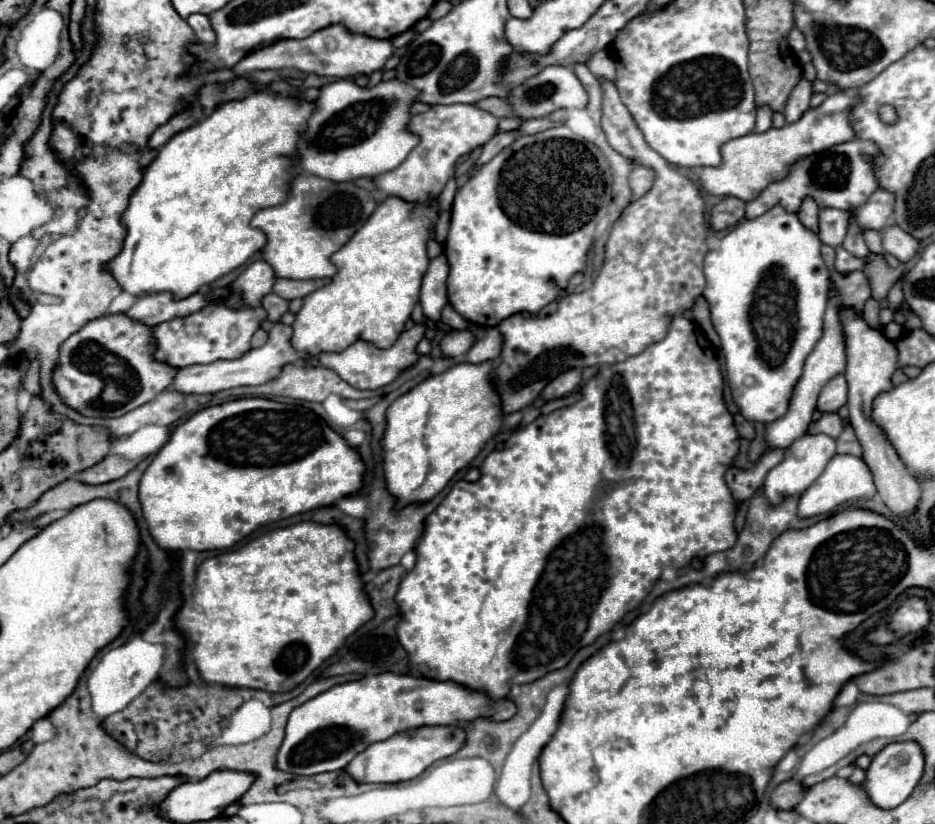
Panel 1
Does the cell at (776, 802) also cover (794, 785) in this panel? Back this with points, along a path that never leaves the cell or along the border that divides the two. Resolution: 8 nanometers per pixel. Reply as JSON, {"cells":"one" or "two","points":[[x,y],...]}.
{"cells":"one","points":[[781,791]]}

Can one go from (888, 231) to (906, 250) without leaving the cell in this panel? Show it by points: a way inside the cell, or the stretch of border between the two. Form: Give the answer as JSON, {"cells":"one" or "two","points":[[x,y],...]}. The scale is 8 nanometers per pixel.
{"cells":"one","points":[[893,245]]}

